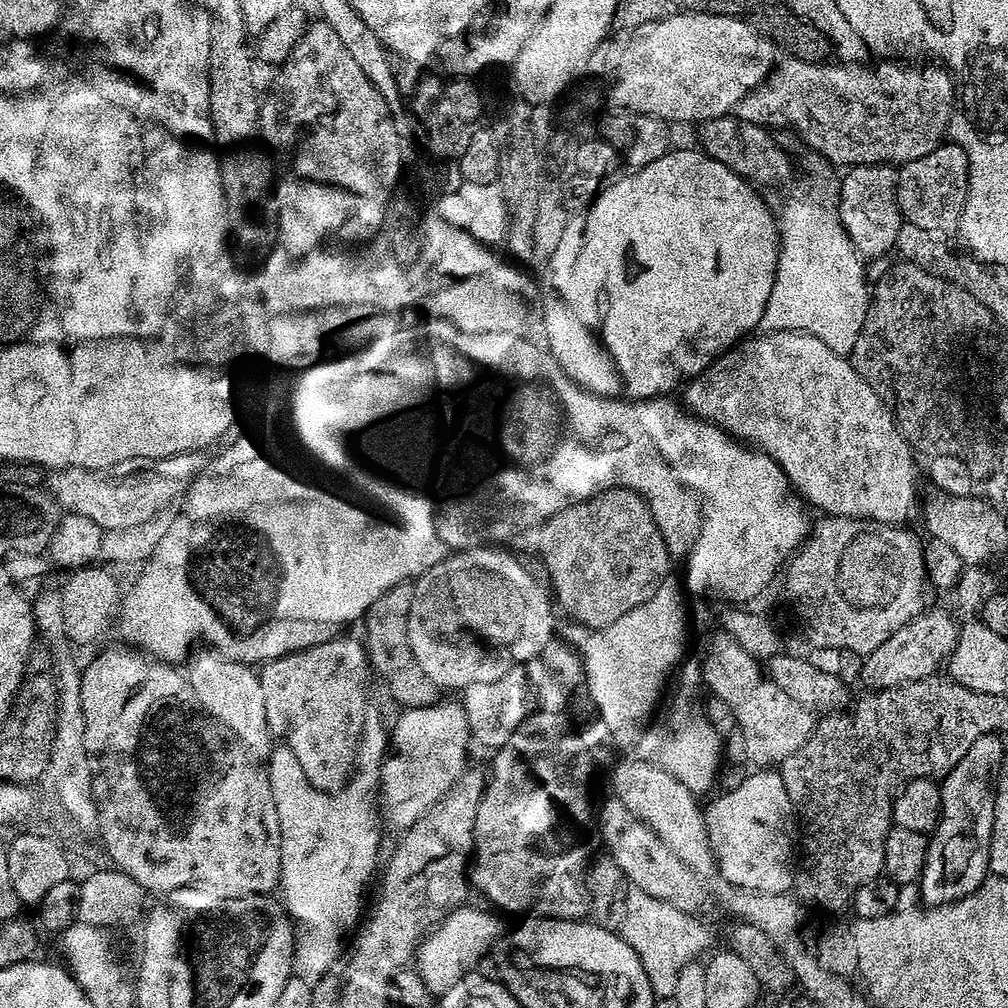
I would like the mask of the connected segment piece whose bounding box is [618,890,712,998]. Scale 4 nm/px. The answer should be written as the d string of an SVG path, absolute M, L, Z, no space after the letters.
M625 891L618 900L618 916L619 912L618 935L640 959L642 970L646 972L646 978L657 997L671 998L681 965L695 961L698 958L695 956L703 957L709 951L707 948L712 944L711 932L700 918L663 904L658 898L650 898L650 894L645 892Z

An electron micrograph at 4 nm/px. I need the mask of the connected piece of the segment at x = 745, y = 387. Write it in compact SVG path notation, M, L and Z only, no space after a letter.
M764 332L759 335L753 335L751 338L741 340L739 344L733 344L727 352L717 356L703 372L691 377L686 384L688 389L684 392L683 407L695 419L715 425L741 445L751 446L755 451L768 456L783 473L785 481L794 489L795 495L801 501L809 500L817 508L817 513L845 516L855 520L873 520L878 524L907 525L909 523L907 520L912 516L912 507L916 504L916 464L912 461L914 459L912 449L905 442L904 435L896 429L891 411L880 403L868 383L860 379L860 375L852 369L851 363L845 357L834 354L834 350L830 350L822 342L818 342L818 338L807 336L804 332Z

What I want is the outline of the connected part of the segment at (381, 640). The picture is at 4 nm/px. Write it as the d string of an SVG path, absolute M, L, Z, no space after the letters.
M399 584L382 598L371 604L362 617L364 624L364 636L362 643L368 654L368 662L373 673L380 675L382 683L388 687L388 692L397 700L404 704L405 709L421 708L426 704L435 704L438 699L438 689L426 674L422 674L422 668L418 662L414 662L414 656L410 654L408 645L408 635L406 634L406 622L408 621L408 611L412 601L412 584Z

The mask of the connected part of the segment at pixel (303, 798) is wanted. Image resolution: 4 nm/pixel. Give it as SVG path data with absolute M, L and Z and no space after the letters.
M283 742L277 743L267 757L266 771L270 790L274 794L274 806L278 810L278 826L282 838L279 891L284 892L283 907L294 921L292 966L301 981L315 982L321 979L327 973L324 971L331 966L332 959L340 948L344 931L352 927L355 929L361 919L362 909L365 907L364 887L376 868L376 855L380 852L376 804L373 797L371 800L368 796L340 796L344 794L319 792L306 778L302 766L298 766L298 758L292 756L292 752Z

